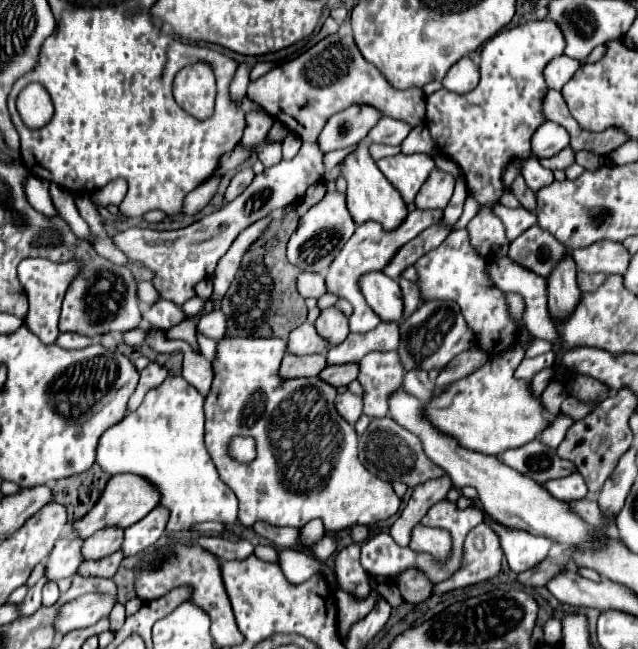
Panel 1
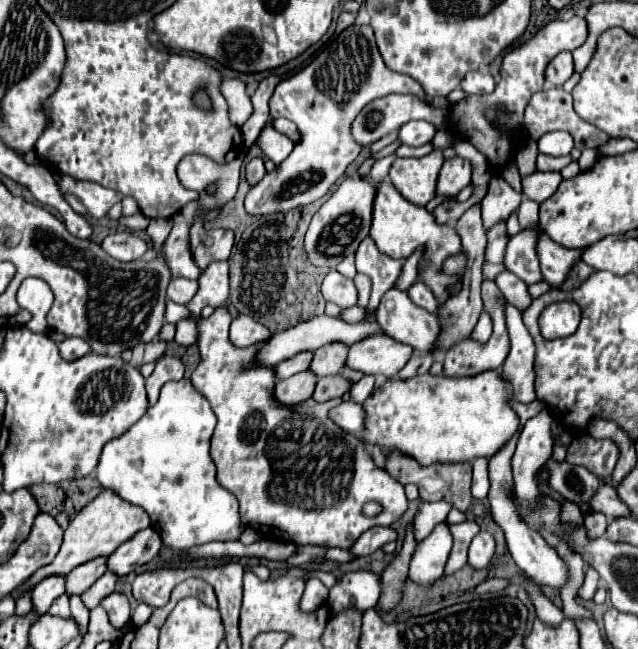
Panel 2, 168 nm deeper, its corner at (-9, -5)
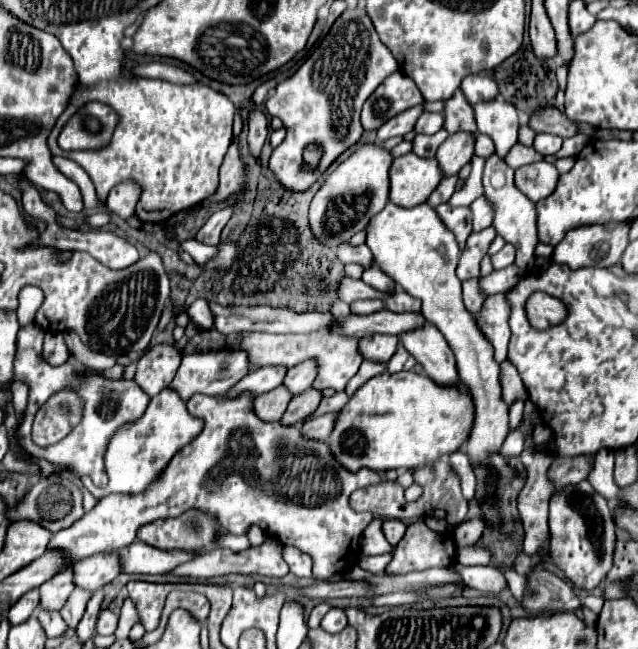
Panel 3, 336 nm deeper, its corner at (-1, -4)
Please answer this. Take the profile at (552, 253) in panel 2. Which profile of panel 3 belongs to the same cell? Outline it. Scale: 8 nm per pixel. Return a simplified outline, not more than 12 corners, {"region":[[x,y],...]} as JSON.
{"region":[[486,160],[484,198],[492,226],[516,246],[516,266],[534,268],[536,206],[514,186],[514,170]]}

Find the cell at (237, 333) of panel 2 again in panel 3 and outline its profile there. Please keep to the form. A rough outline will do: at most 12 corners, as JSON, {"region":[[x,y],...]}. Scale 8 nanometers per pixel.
{"region":[[250,332],[250,364],[316,362],[316,390],[344,390],[358,372],[358,338]]}

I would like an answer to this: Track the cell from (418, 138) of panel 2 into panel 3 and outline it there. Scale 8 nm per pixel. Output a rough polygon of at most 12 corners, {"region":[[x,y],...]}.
{"region":[[424,112],[416,134],[436,134],[444,126],[444,112]]}

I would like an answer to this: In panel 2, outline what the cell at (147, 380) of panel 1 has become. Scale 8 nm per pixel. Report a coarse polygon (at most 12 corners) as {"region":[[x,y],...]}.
{"region":[[160,357],[146,379],[148,405],[156,405],[164,383],[184,377],[176,357]]}

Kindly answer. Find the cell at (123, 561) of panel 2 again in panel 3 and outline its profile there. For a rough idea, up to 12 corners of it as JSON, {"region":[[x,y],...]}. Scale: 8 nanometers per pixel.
{"region":[[118,554],[74,566],[74,586],[94,592],[120,574]]}

